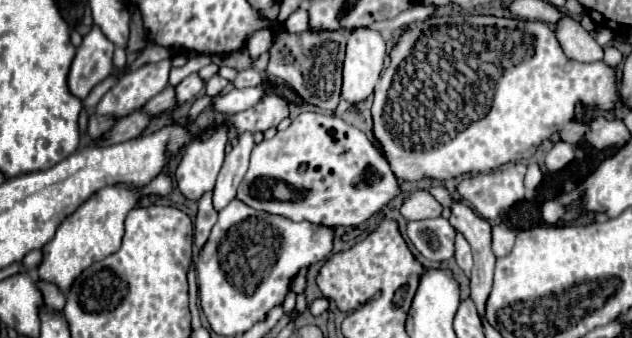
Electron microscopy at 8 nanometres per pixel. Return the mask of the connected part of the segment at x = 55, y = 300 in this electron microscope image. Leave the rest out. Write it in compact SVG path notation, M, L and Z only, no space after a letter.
M37 280L37 286L45 296L45 304L51 306L51 310L59 310L61 312L63 306L65 306L65 294L55 284L49 284L49 282L39 282Z

